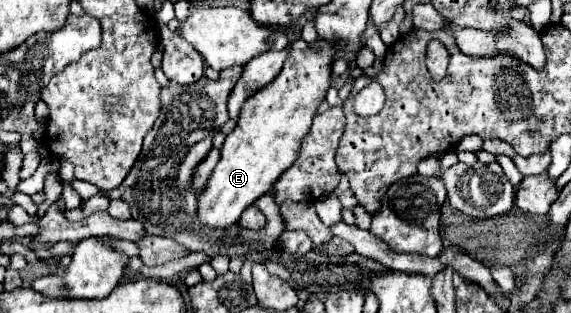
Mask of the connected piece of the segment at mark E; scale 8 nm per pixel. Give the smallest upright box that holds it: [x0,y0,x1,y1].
[198,39,336,229]

